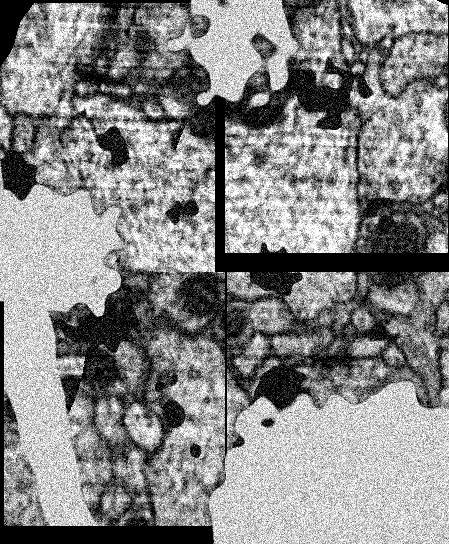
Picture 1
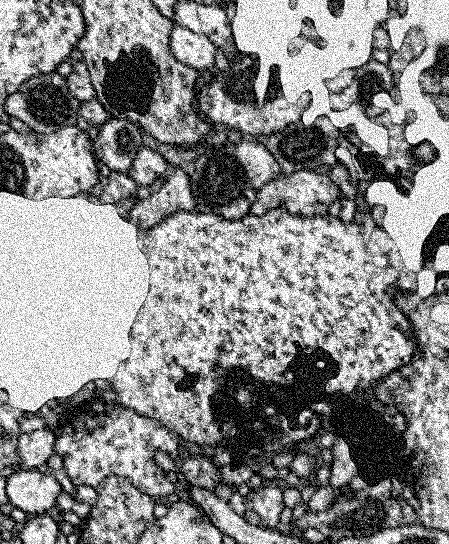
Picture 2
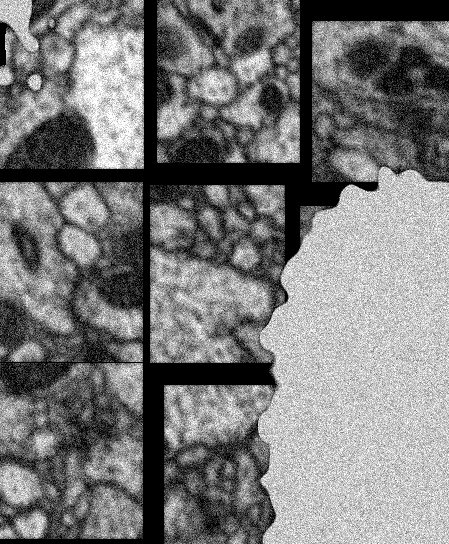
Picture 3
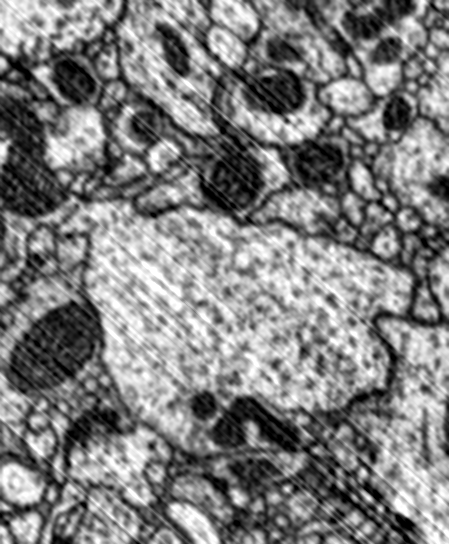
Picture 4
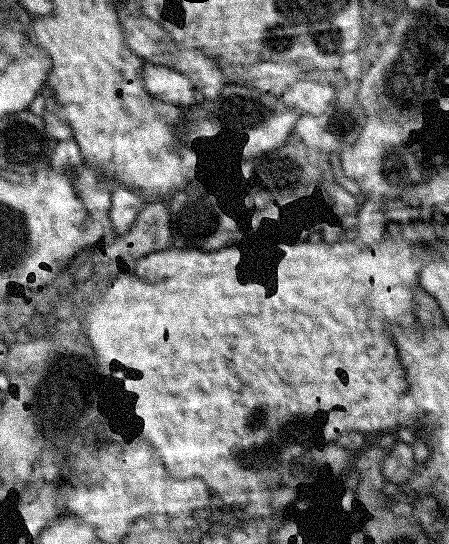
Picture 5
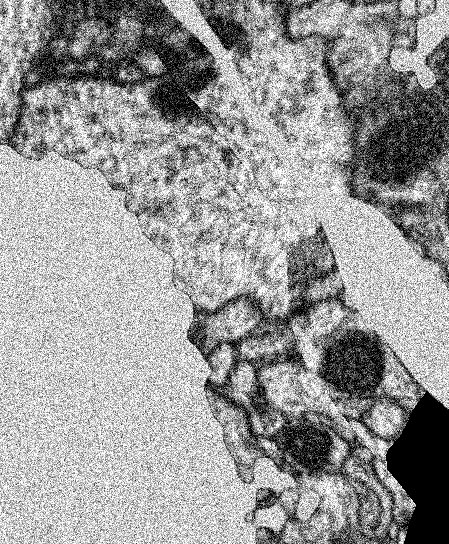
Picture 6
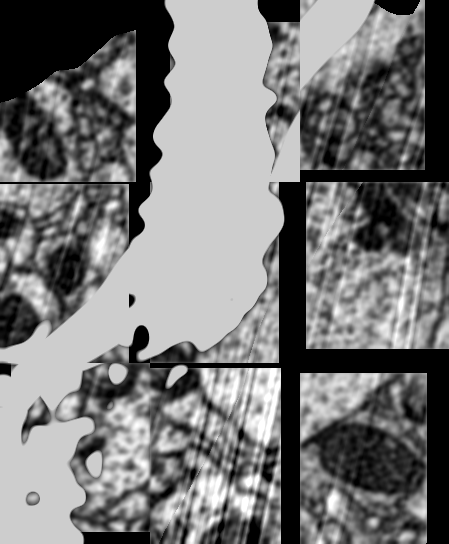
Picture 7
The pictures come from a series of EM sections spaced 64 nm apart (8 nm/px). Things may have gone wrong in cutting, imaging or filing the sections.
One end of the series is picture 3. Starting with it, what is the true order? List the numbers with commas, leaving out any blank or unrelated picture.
3, 4, 2, 7, 5, 6, 1

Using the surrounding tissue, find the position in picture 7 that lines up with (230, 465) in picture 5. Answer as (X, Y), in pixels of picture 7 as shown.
(419, 251)

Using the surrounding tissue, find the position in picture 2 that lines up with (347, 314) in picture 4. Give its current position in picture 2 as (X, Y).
(357, 290)

